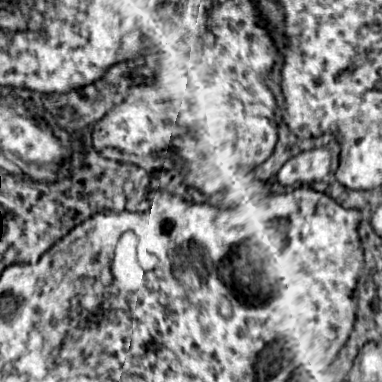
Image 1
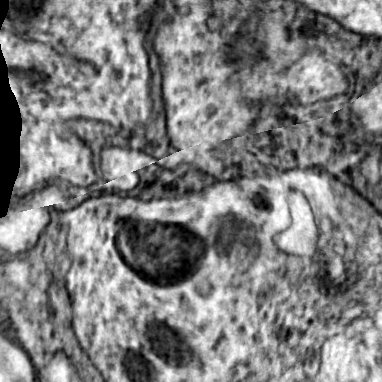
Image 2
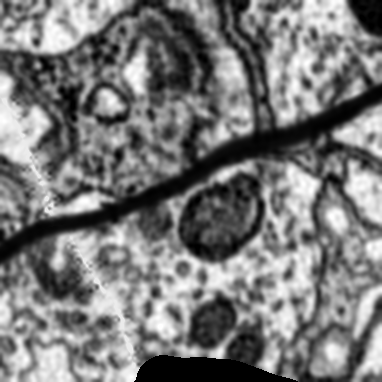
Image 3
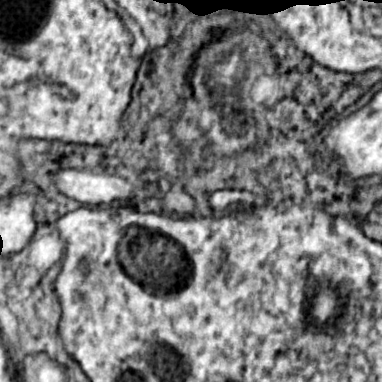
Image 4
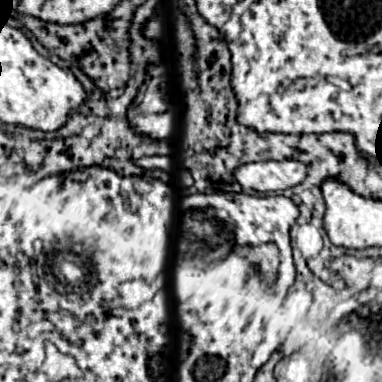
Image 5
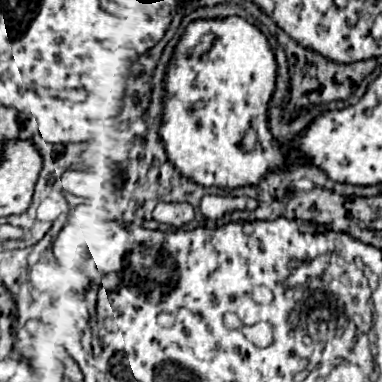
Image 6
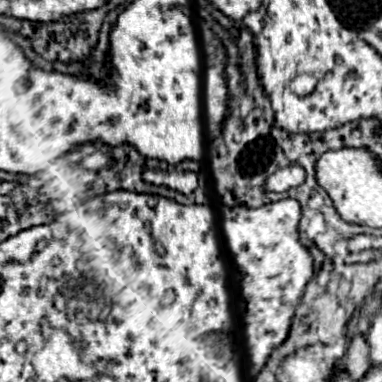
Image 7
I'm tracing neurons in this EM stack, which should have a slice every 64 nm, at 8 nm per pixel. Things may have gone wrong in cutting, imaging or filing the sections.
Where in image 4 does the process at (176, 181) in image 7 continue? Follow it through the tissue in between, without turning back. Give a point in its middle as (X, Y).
(221, 199)

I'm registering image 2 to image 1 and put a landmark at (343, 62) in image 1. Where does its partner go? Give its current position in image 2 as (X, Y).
(88, 52)

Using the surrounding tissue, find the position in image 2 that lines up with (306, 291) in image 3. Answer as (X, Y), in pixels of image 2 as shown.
(84, 314)

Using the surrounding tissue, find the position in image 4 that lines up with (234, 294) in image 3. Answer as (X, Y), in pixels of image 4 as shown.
(140, 330)

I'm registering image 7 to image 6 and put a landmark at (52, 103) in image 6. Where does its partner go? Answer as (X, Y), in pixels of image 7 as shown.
(318, 93)

